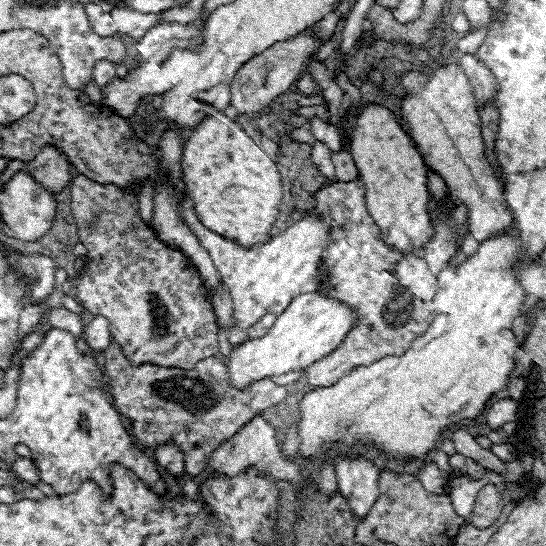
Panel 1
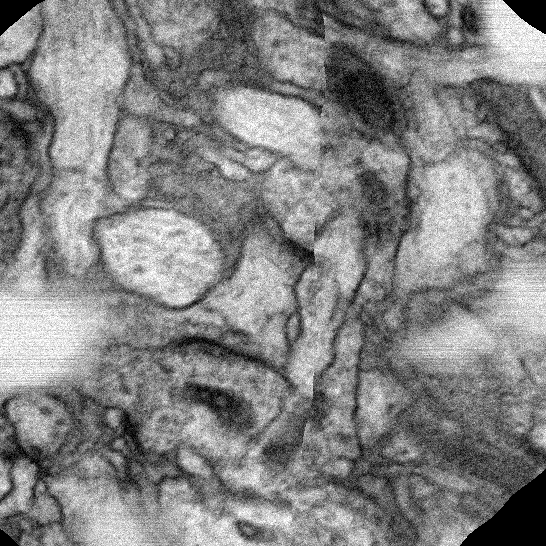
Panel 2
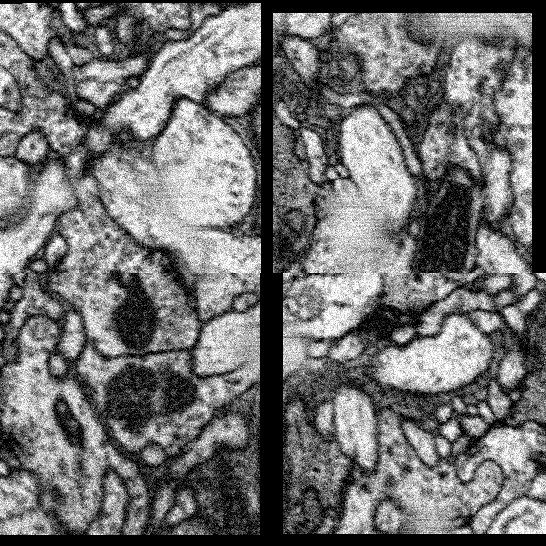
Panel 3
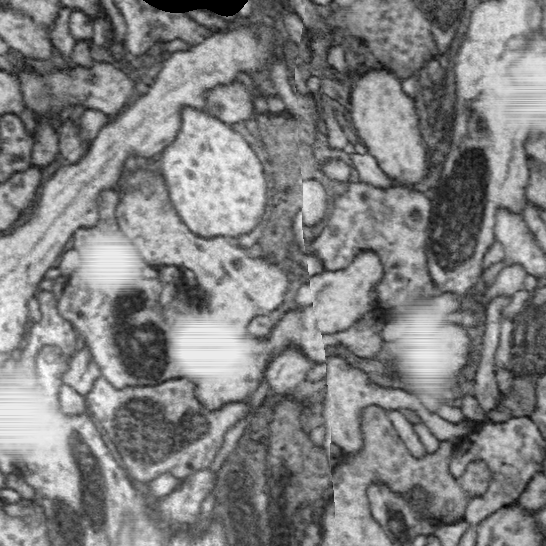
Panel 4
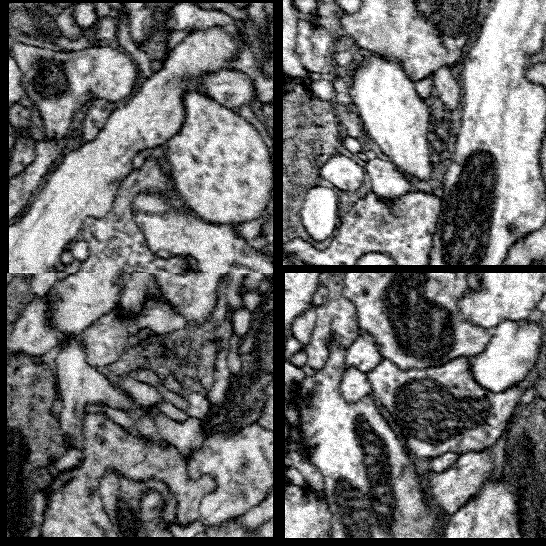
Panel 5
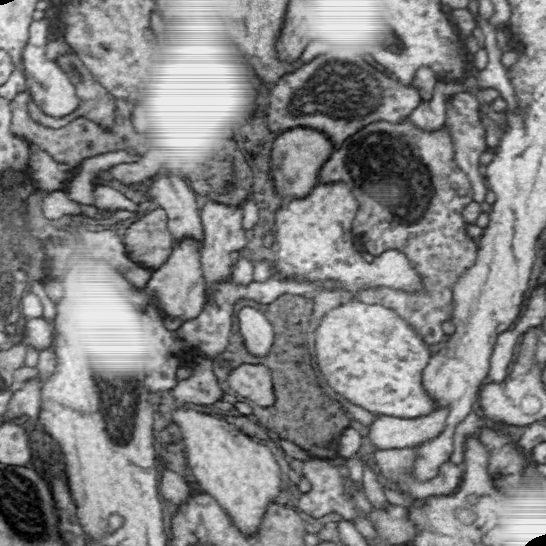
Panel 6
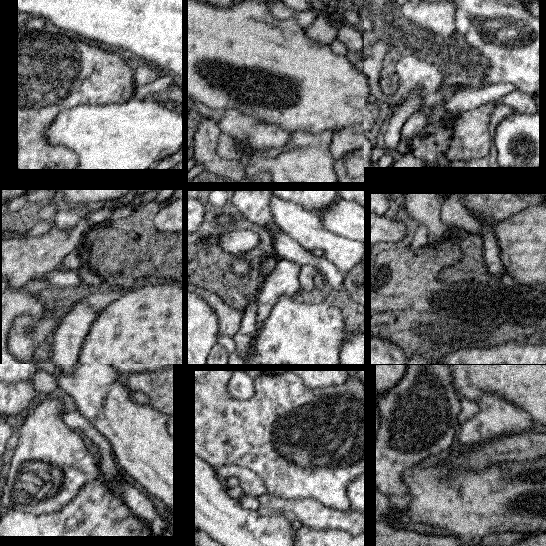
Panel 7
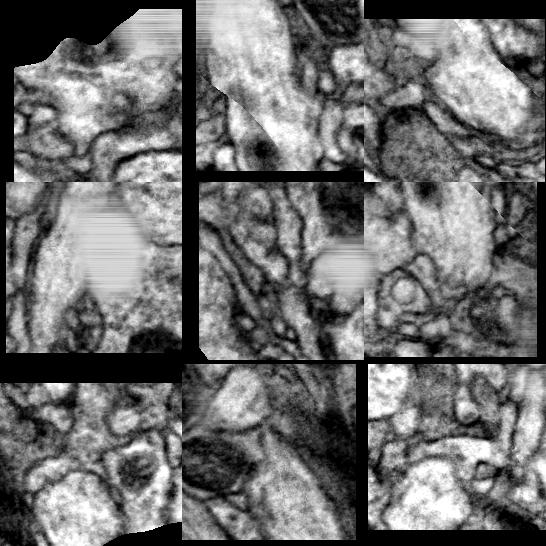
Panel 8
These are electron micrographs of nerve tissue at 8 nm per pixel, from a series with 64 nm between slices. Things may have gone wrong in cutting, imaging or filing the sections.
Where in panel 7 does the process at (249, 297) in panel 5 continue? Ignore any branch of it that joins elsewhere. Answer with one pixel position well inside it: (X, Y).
(324, 30)

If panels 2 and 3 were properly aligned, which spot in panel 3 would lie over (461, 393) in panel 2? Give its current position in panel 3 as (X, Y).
(312, 488)

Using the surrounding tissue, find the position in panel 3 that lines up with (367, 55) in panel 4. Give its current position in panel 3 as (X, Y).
(353, 82)

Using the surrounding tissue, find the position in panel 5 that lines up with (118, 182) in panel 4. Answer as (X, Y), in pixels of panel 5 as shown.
(127, 170)

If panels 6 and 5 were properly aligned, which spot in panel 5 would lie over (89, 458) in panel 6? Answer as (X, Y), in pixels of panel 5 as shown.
(519, 152)

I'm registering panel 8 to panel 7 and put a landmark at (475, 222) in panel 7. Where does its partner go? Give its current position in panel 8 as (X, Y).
(65, 441)

